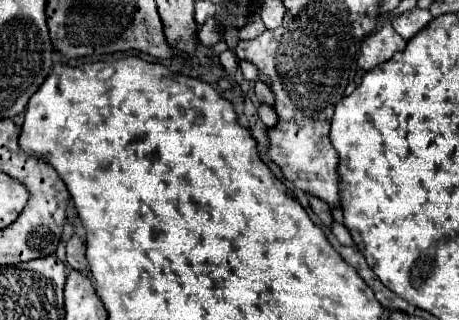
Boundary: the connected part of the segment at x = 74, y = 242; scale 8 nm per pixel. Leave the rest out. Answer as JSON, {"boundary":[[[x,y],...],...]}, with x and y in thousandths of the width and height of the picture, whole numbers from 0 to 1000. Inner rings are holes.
{"boundary":[[[159,731],[146,756],[146,819],[168,850],[181,850],[194,831],[185,806],[185,756],[176,750],[172,731]]]}

